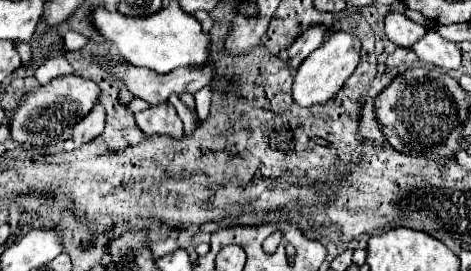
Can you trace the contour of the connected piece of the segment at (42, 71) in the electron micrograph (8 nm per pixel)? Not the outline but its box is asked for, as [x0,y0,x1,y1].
[34,56,74,86]

